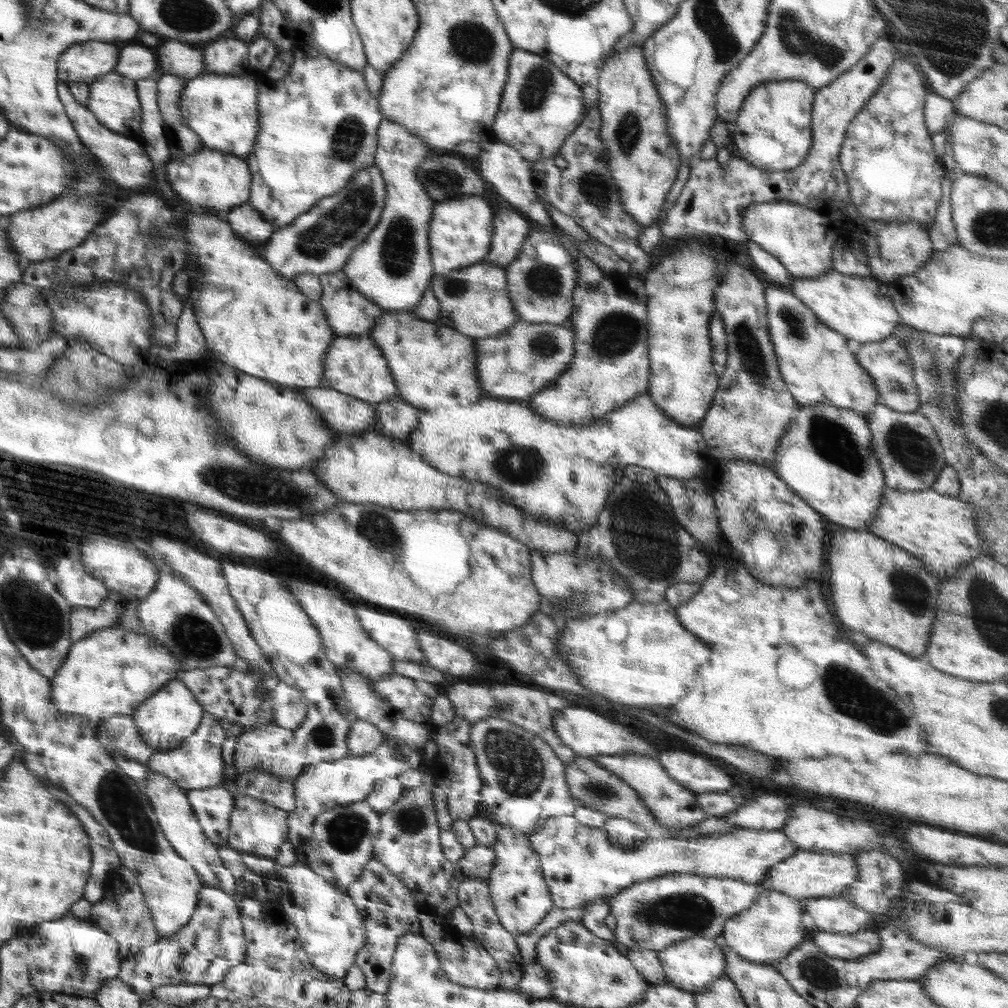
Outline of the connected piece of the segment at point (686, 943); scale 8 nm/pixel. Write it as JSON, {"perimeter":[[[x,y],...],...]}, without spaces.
{"perimeter":[[[694,935],[692,938],[674,943],[664,950],[658,951],[658,959],[662,961],[662,969],[666,973],[667,982],[691,993],[706,991],[710,982],[724,977],[724,968],[726,968],[726,953],[722,949],[724,946],[727,944],[722,935],[713,939]]]}

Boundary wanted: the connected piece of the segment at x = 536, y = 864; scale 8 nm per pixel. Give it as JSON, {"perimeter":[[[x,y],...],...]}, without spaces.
{"perimeter":[[[494,823],[494,827],[498,833],[498,842],[493,847],[496,860],[487,879],[490,898],[502,926],[506,931],[510,931],[514,938],[518,938],[530,932],[538,923],[542,923],[555,905],[542,875],[540,857],[532,849],[529,838],[522,834],[516,836],[510,829],[502,828],[498,823]]]}

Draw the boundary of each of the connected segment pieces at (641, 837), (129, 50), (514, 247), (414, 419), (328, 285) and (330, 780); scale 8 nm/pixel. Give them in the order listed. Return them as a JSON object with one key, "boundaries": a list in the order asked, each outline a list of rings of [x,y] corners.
{"boundaries":[[[[607,818],[602,826],[611,844],[620,849],[634,849],[647,839],[644,828],[624,818]]],[[[130,44],[121,49],[121,58],[116,70],[126,77],[141,80],[156,74],[156,52],[144,44]]],[[[502,208],[494,216],[494,234],[488,254],[483,262],[505,268],[518,256],[526,237],[532,231],[532,224],[522,213]]],[[[400,398],[376,403],[376,432],[392,436],[405,442],[419,426],[418,407],[408,404]]],[[[344,271],[336,273],[324,273],[319,277],[324,293],[319,304],[323,307],[327,320],[337,336],[363,336],[375,328],[377,321],[385,314],[385,311],[363,296],[350,285],[350,279]]],[[[399,715],[394,720],[392,730],[370,753],[348,755],[333,761],[322,761],[315,765],[305,765],[305,770],[294,781],[296,809],[287,814],[289,828],[288,843],[298,847],[309,841],[313,834],[315,819],[322,812],[335,807],[365,801],[374,786],[382,779],[397,777],[411,769],[418,769],[424,762],[424,748],[430,738],[428,727],[412,719]]]]}

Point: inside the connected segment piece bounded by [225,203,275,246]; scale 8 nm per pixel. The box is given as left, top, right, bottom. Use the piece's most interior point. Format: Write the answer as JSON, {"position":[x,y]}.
{"position":[243,219]}

